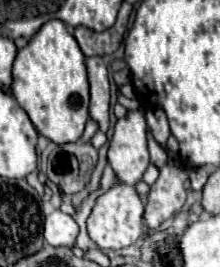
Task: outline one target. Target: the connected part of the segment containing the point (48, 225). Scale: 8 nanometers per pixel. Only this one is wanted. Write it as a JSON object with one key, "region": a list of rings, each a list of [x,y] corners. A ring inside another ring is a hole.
{"region":[[[56,209],[46,215],[44,237],[52,247],[72,247],[78,237],[78,225],[70,215]]]}

